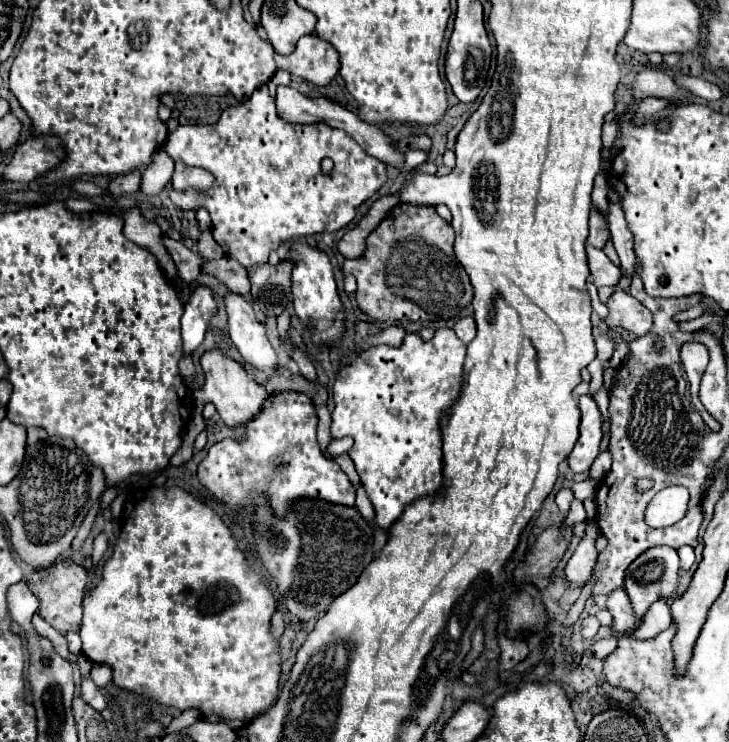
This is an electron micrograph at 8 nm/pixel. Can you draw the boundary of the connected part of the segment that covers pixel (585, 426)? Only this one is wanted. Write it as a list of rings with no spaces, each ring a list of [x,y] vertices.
[[[580,396],[578,408],[582,412],[580,422],[580,438],[568,456],[568,466],[574,472],[588,472],[594,458],[600,452],[600,440],[602,440],[602,416],[596,406],[596,402],[590,396]]]

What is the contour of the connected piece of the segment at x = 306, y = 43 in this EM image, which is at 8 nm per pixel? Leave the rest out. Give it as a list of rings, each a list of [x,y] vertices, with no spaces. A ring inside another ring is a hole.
[[[314,34],[302,36],[290,56],[276,53],[274,60],[280,70],[288,70],[290,74],[300,76],[316,86],[330,84],[340,68],[336,48]]]

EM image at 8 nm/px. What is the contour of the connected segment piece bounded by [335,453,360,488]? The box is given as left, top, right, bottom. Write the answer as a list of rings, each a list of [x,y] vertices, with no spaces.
[[[344,453],[335,458],[336,462],[341,466],[345,474],[347,474],[352,485],[357,488],[360,485],[360,478],[355,470],[354,463],[352,462],[348,453]]]

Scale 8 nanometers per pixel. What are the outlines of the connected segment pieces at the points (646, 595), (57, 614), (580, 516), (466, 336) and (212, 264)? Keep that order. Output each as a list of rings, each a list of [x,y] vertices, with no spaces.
[[[656,546],[656,548],[648,548],[648,552],[642,552],[630,566],[628,566],[628,576],[624,578],[624,588],[630,596],[632,608],[636,612],[636,616],[644,616],[646,610],[650,608],[652,602],[656,602],[658,598],[670,598],[676,588],[678,588],[678,554],[674,548],[668,546]]]
[[[60,560],[52,564],[52,568],[44,570],[34,570],[28,578],[28,588],[40,598],[40,610],[38,614],[52,624],[60,634],[68,632],[78,632],[80,630],[80,620],[82,620],[82,598],[86,594],[86,584],[88,584],[88,574],[86,570],[76,564],[76,562],[66,562]]]
[[[572,500],[570,512],[566,516],[566,522],[568,524],[576,524],[576,522],[582,522],[582,520],[586,520],[586,510],[584,510],[584,506],[582,506],[580,500]]]
[[[468,316],[468,318],[458,320],[458,322],[456,322],[456,326],[454,326],[454,332],[456,332],[456,336],[458,336],[464,344],[468,344],[468,342],[474,338],[474,334],[476,334],[474,318],[472,318],[472,316]]]
[[[224,256],[220,260],[210,260],[202,266],[202,272],[212,274],[214,278],[218,278],[222,284],[226,284],[232,292],[240,292],[240,294],[248,294],[250,292],[250,280],[246,274],[246,268],[242,264],[238,264],[236,260],[232,260],[230,256]]]

